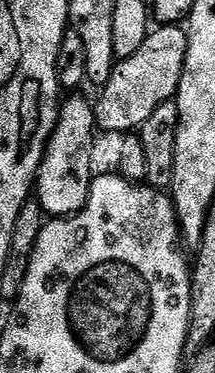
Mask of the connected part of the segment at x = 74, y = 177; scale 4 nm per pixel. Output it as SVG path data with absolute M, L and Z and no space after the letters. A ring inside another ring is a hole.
M73 94L69 101L60 105L57 113L57 125L49 135L45 146L45 156L41 159L41 168L35 181L35 199L40 202L42 213L53 218L73 216L85 209L89 197L89 185L94 179L93 172L93 118L94 105L83 97Z

